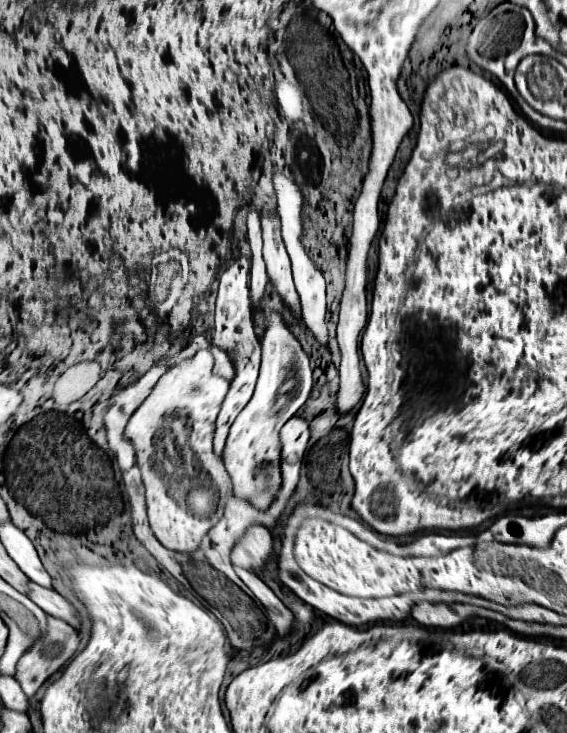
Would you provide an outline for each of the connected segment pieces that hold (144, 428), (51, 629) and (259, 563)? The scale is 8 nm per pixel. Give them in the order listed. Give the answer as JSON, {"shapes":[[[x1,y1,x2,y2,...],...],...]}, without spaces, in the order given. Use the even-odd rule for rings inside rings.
{"shapes":[[[199,349,191,359,169,367,153,385,147,399,135,409,125,425,125,437,135,449,137,467,145,487,149,525,167,549,191,553,201,537,223,515,223,501,231,489,231,477,213,455,213,429,219,405,227,393,227,379,213,373,213,355],[191,489,211,489,217,497,215,515,199,519,191,515,187,495]],[[47,615,47,631,31,645,31,651,25,651,23,657,19,659,17,663,17,671,15,671,15,679,19,681,23,693,27,697,33,697,37,693,37,689,43,685,43,681,53,675,61,665,65,665,77,651,79,647,79,637,77,637,77,631,61,621,61,619,55,619,55,617,49,617]],[[253,523,247,531,237,539,235,547,231,549,231,561,247,571,261,571,263,565,269,561,273,551,273,541,261,523]]]}

